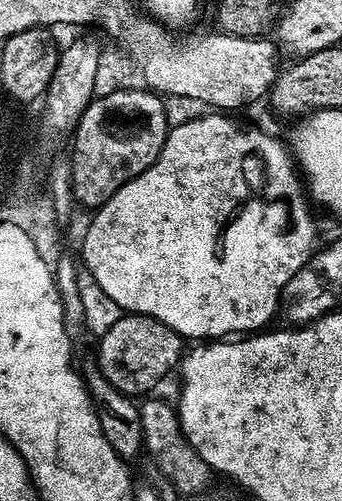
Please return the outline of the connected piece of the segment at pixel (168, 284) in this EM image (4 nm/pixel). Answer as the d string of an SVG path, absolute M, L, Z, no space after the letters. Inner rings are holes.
M207 112L211 114L203 114L200 118L191 118L188 122L183 122L180 126L172 125L167 132L167 139L165 144L161 148L161 152L157 156L157 160L149 167L145 168L145 172L141 172L136 178L130 178L130 180L122 186L115 195L113 195L105 205L98 207L94 211L91 223L89 224L87 231L83 236L81 243L81 249L83 249L83 262L82 265L89 273L92 274L93 279L97 280L97 284L101 286L103 292L115 300L117 304L129 314L144 314L150 318L155 318L161 324L165 324L169 328L173 328L179 337L184 340L190 340L190 338L199 338L195 340L223 340L228 336L239 336L244 332L259 332L268 325L267 321L274 316L275 313L280 313L281 299L283 296L283 289L289 284L289 280L293 280L293 276L297 276L297 272L301 272L304 266L311 261L311 255L316 253L317 245L315 246L315 218L311 215L313 211L312 203L309 201L308 195L305 193L305 182L301 177L300 171L297 169L297 163L289 149L288 143L283 142L279 138L274 138L271 134L266 134L263 130L258 130L255 126L246 126L243 122L238 122L235 116L228 116L223 112Z

